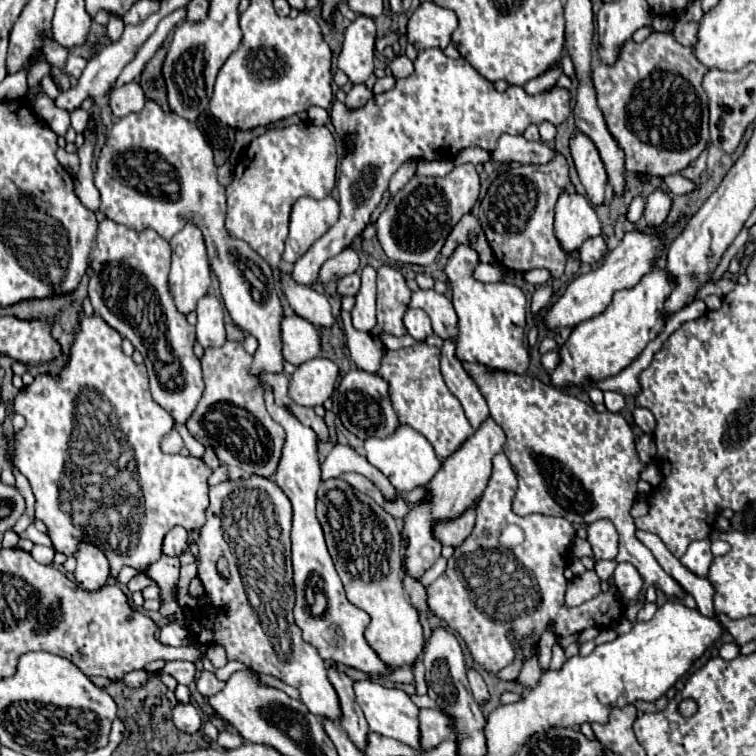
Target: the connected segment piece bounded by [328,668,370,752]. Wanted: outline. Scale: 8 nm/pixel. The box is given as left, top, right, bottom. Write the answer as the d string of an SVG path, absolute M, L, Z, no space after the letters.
M328 668L328 678L340 698L340 706L342 706L340 726L348 734L348 738L354 742L354 746L364 752L368 746L368 732L370 730L368 730L368 722L356 702L354 688L352 688L354 682L344 672L340 672L336 668Z

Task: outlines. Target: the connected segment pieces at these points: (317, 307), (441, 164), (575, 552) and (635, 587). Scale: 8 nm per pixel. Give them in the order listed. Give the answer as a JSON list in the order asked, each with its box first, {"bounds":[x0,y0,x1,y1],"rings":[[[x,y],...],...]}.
[{"bounds":[282,274,336,328],"rings":[[[288,274],[282,276],[282,288],[284,288],[288,304],[292,306],[292,310],[298,316],[306,318],[316,328],[332,328],[334,326],[336,318],[332,316],[330,302],[324,294],[318,294],[310,286],[296,284]]]},{"bounds":[416,160,454,176],"rings":[[[418,160],[418,168],[416,172],[424,174],[424,176],[446,176],[450,170],[454,168],[454,164],[450,160]]]},{"bounds":[570,537,594,559],"rings":[[[576,537],[572,542],[572,548],[570,548],[570,557],[581,558],[582,556],[590,556],[590,558],[594,559],[589,542],[587,540]]]},{"bounds":[614,562,644,604],"rings":[[[620,562],[614,570],[614,582],[616,582],[616,586],[618,586],[626,604],[636,604],[638,602],[638,594],[642,592],[644,580],[632,564]]]}]

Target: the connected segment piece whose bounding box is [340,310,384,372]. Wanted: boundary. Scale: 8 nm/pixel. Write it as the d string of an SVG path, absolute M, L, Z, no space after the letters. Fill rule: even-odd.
M340 310L340 318L344 324L344 332L346 332L346 342L348 342L348 350L352 360L356 362L358 368L366 370L366 372L376 372L380 366L380 360L384 356L384 344L378 336L370 334L370 332L362 332L356 330L352 326L350 320L350 312Z

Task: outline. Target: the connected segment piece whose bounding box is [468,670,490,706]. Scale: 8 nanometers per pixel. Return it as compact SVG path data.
M468 670L468 680L470 680L470 688L472 688L472 694L474 694L476 702L480 706L484 706L490 700L490 694L488 694L488 688L486 688L482 676L476 670Z

